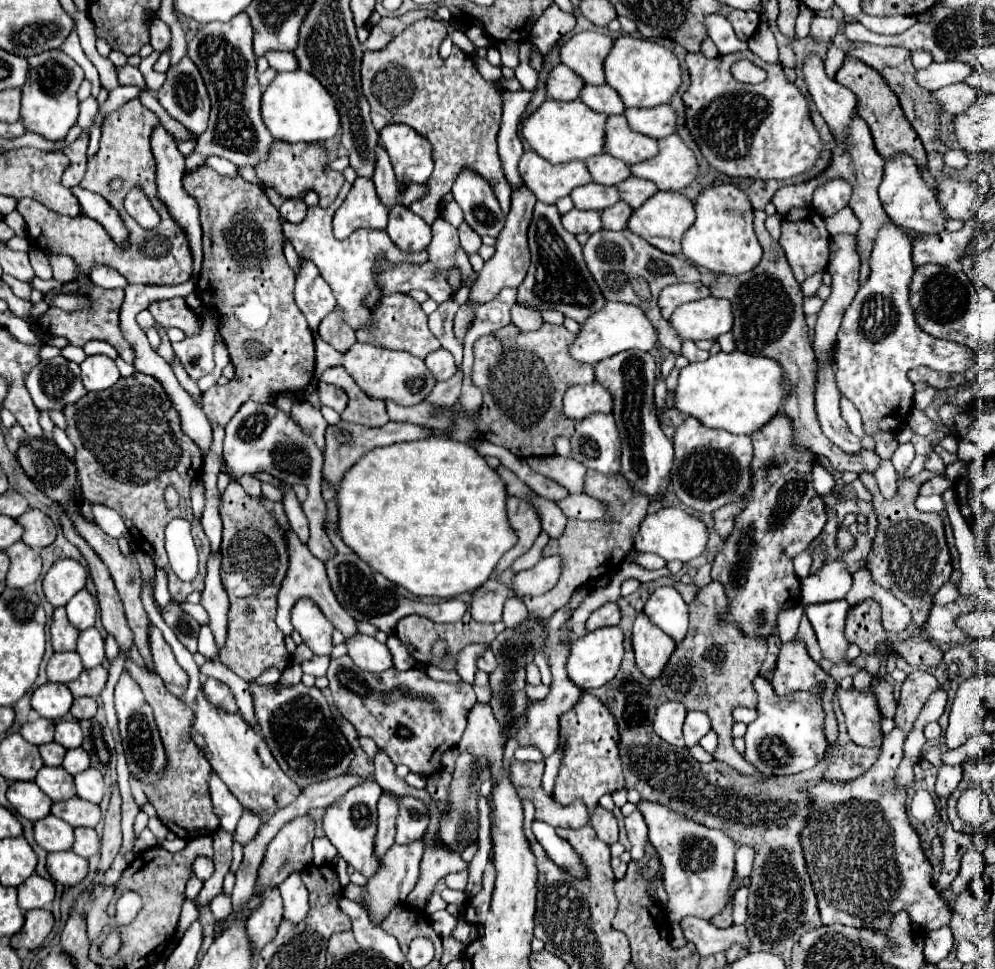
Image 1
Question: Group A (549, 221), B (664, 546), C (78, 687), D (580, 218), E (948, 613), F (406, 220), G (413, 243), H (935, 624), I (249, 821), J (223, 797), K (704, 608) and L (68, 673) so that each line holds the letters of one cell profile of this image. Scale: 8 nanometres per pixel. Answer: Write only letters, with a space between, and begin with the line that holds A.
A
B
C
D
E H
F G
I
J
K
L

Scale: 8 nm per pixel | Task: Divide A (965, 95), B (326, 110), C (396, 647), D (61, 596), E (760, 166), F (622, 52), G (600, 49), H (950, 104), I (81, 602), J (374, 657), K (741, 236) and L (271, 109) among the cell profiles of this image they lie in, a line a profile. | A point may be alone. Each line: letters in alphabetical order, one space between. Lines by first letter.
A H
B L
C
D
E
F
G
I
J
K

